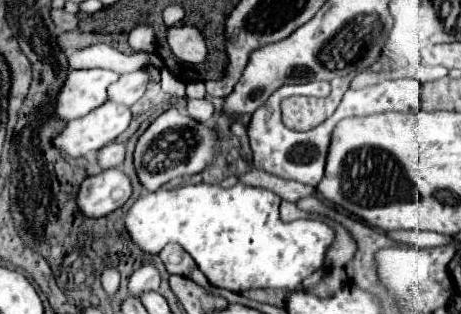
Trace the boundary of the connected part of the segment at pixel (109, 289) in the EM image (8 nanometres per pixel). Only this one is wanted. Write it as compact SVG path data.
M104 268L104 272L102 272L102 288L106 290L106 294L108 294L110 298L114 298L114 294L116 294L116 290L118 290L118 284L120 284L120 274L118 274L118 270L114 270L114 268Z

